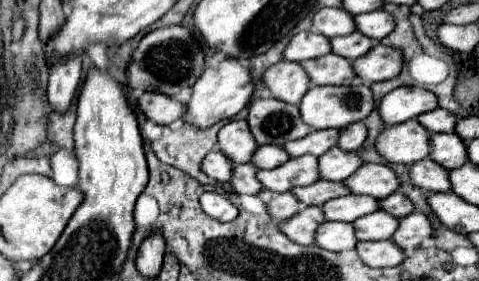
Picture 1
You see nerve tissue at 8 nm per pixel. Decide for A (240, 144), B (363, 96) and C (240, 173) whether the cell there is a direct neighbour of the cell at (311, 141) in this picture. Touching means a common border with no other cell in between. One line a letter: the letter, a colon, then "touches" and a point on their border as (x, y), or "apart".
A: apart
B: touches (327, 128)
C: apart

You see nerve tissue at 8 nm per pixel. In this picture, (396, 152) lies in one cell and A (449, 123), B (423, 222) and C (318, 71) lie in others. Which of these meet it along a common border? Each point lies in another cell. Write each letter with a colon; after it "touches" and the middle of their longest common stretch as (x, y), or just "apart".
A: touches (423, 126)
B: apart
C: apart

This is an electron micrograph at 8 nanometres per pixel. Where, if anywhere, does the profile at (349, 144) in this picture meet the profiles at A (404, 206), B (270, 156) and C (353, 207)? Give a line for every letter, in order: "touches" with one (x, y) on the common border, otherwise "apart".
A: apart
B: apart
C: apart

